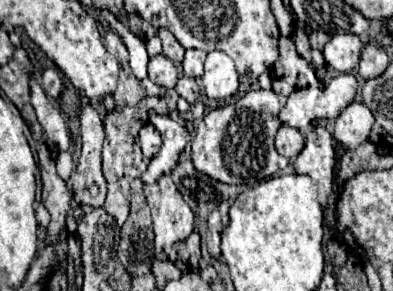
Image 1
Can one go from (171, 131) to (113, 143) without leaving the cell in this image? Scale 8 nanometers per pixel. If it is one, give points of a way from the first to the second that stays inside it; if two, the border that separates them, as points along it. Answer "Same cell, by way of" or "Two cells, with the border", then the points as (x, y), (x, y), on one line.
Two cells, with the border (149, 123), (149, 111), (151, 109), (156, 109), (161, 115), (170, 114)

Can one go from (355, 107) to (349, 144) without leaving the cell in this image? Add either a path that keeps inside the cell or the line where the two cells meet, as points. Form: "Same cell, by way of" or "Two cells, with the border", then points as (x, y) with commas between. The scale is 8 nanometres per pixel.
Same cell, by way of (352, 127), (346, 133)

